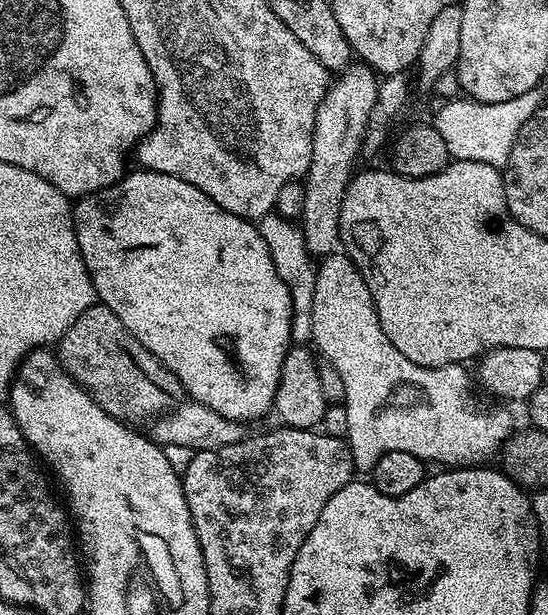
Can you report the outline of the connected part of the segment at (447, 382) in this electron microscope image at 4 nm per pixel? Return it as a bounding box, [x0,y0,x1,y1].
[312,253,516,471]

